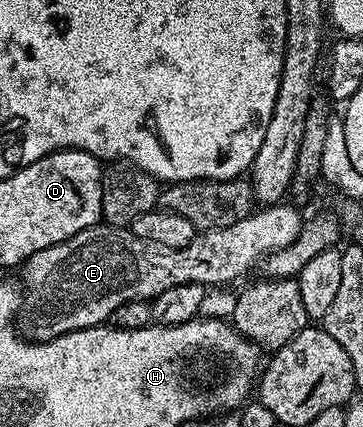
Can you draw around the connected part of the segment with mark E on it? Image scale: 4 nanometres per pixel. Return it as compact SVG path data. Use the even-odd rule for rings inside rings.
M286 204L251 211L240 223L232 223L232 227L199 232L188 247L179 249L148 243L148 239L140 239L129 228L118 229L105 223L88 227L52 247L44 247L44 251L31 255L21 270L25 332L35 341L50 341L77 329L109 322L116 307L129 301L150 301L160 291L176 287L176 283L226 285L244 276L258 260L259 264L298 238L303 214L298 214L293 204Z

